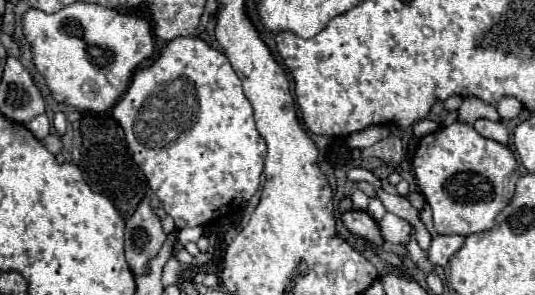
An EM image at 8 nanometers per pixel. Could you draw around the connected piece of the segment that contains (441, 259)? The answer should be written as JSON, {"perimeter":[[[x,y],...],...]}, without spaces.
{"perimeter":[[[437,236],[431,242],[429,252],[429,260],[433,266],[447,266],[451,256],[463,246],[465,238],[463,236]]]}

